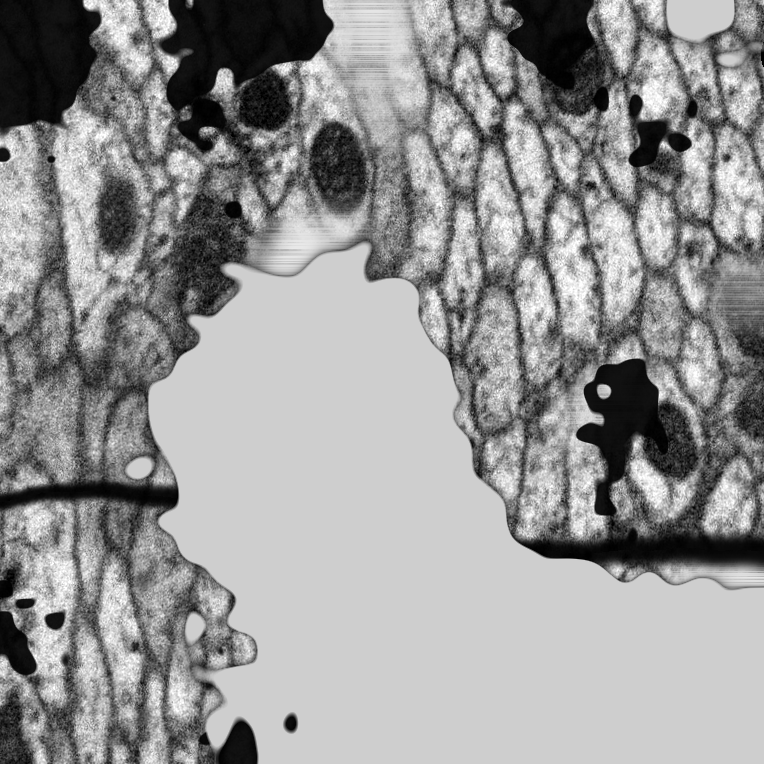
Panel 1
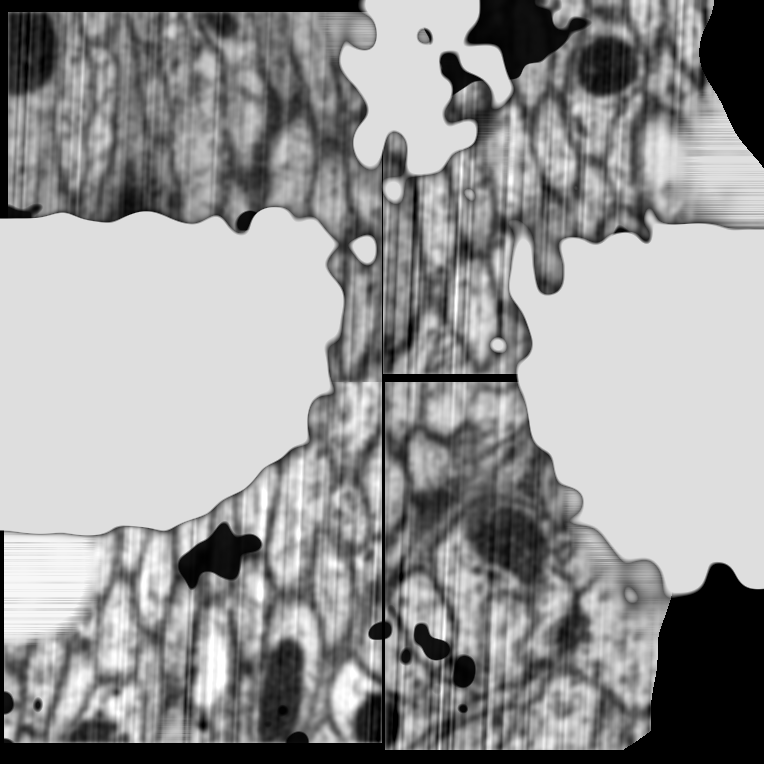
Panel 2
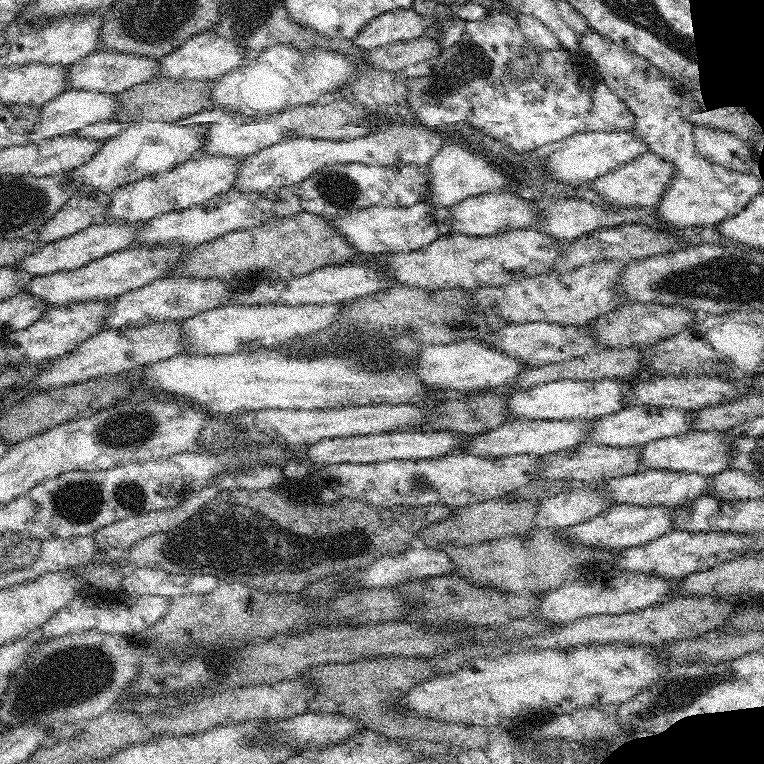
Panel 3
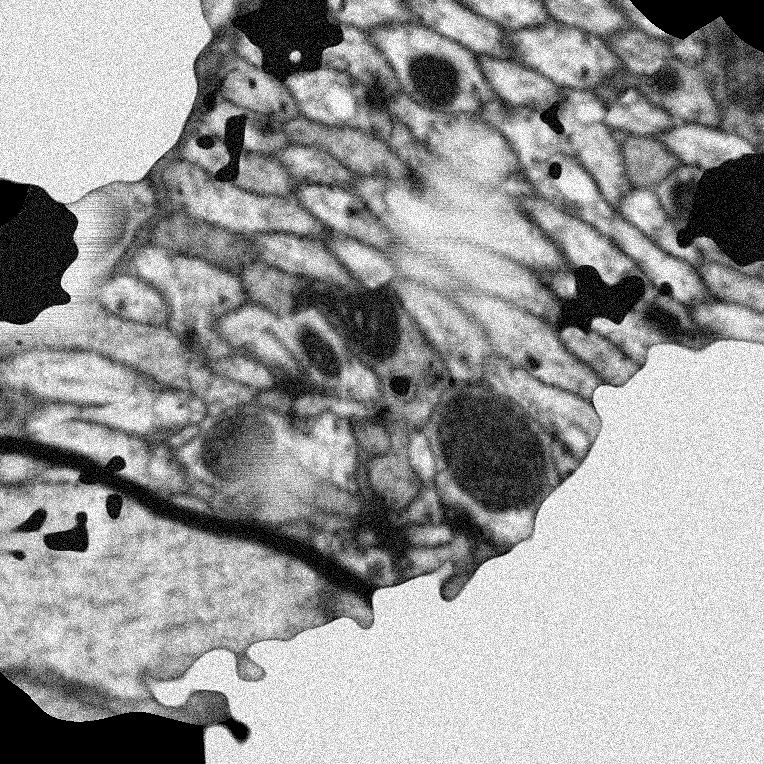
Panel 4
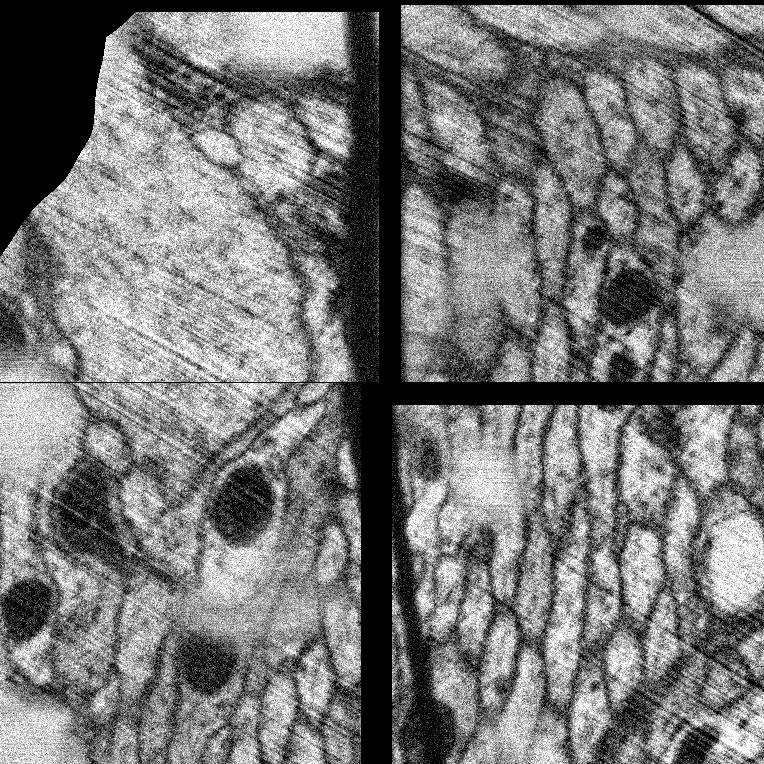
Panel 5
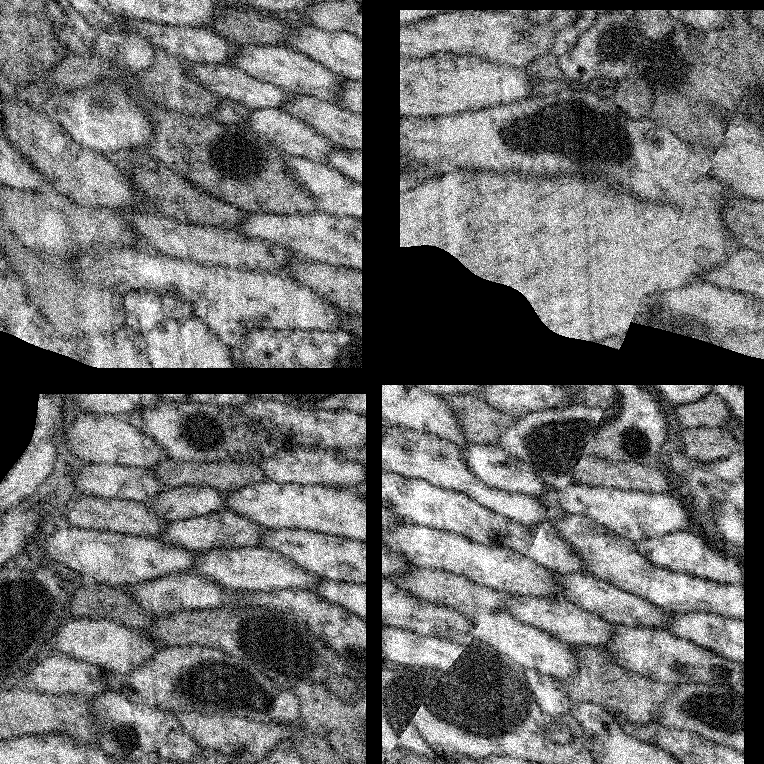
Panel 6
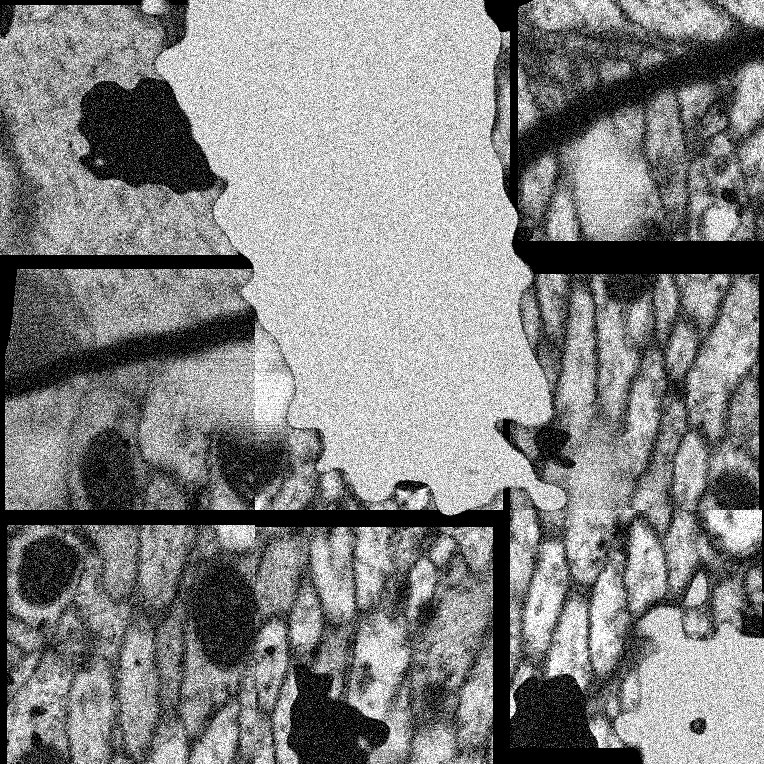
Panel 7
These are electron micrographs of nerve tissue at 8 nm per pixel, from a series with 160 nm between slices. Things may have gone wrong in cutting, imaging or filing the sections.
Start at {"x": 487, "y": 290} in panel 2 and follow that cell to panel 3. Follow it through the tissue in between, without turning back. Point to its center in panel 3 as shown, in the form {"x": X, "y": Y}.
{"x": 288, "y": 162}

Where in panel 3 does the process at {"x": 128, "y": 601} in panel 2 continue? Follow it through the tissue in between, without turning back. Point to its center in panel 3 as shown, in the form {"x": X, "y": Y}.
{"x": 709, "y": 451}

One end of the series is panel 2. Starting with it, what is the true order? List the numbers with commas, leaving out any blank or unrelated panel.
2, 3, 1, 6, 4, 7, 5

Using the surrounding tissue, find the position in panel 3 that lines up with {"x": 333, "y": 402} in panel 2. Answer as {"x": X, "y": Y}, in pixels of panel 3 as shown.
{"x": 388, "y": 297}

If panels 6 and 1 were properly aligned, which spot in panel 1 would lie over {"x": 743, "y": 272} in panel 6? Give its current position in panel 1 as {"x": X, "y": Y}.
{"x": 5, "y": 398}

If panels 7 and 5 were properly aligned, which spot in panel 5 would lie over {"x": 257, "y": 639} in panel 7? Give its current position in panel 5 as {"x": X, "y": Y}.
{"x": 263, "y": 660}

